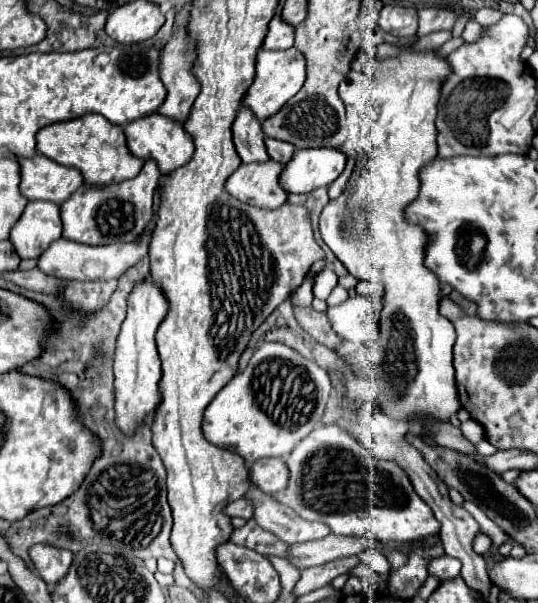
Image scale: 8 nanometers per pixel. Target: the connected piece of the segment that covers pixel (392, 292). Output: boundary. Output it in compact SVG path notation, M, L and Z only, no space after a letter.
M394 44L400 52L392 58L382 58L382 60L374 60L372 62L372 84L374 84L374 90L372 90L372 98L368 100L368 110L366 114L362 116L362 122L360 122L360 138L358 138L358 144L356 144L356 164L354 164L354 172L348 180L348 186L344 190L344 194L332 202L326 204L326 208L322 210L320 214L320 234L322 234L322 240L326 242L326 246L336 254L336 258L348 268L350 274L354 274L356 278L362 280L362 274L372 276L372 280L376 282L382 282L384 286L384 310L382 310L382 316L380 316L380 338L372 344L368 344L364 350L360 350L358 354L352 354L352 356L346 356L346 362L352 366L354 374L358 376L358 368L362 368L362 362L368 360L374 370L376 370L376 382L378 382L378 404L380 404L380 410L396 420L402 420L406 422L410 428L420 428L420 438L426 442L426 444L434 444L434 440L430 438L430 424L428 420L434 420L434 422L448 422L450 416L454 412L460 410L460 400L458 400L458 390L456 390L456 380L454 380L454 366L452 366L452 346L454 346L454 340L456 340L456 330L452 328L452 324L440 316L438 312L438 300L440 300L440 284L438 284L438 278L422 264L422 252L424 252L424 246L426 246L426 234L422 232L422 228L418 226L410 226L406 220L404 220L404 206L410 204L410 200L414 200L420 192L420 170L424 168L424 164L428 166L430 160L436 158L436 106L438 106L438 98L440 98L440 92L442 92L442 84L448 80L450 76L450 62L446 56L438 56L438 50L414 50L414 44Z

